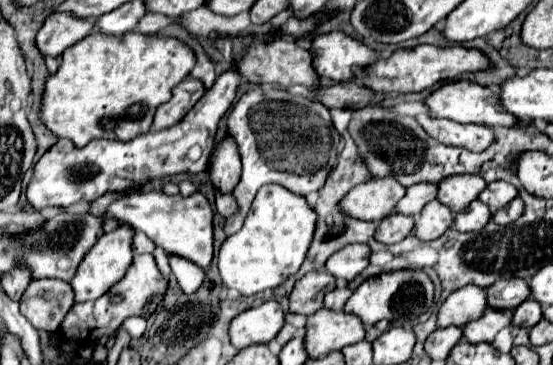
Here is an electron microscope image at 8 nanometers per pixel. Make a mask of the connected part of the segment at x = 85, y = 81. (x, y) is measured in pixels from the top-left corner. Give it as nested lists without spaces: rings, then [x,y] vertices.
[[[91,32],[65,50],[59,58],[59,70],[45,80],[39,118],[53,134],[77,146],[85,146],[95,138],[127,142],[137,134],[149,132],[157,106],[171,100],[173,88],[193,66],[195,56],[191,48],[177,38],[157,38],[135,32],[103,36]]]

